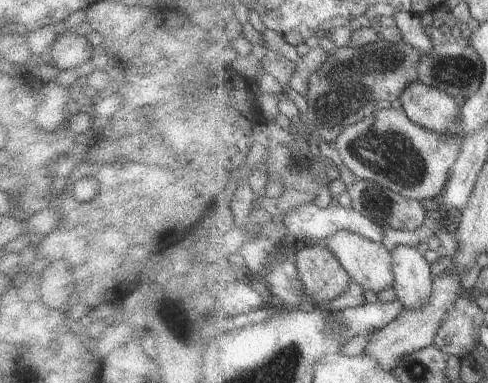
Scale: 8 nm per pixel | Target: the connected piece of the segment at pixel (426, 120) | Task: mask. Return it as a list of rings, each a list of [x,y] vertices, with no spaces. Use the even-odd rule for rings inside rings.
[[[414,82],[401,97],[407,116],[423,128],[440,135],[456,135],[460,130],[462,106],[454,96],[425,82]]]

